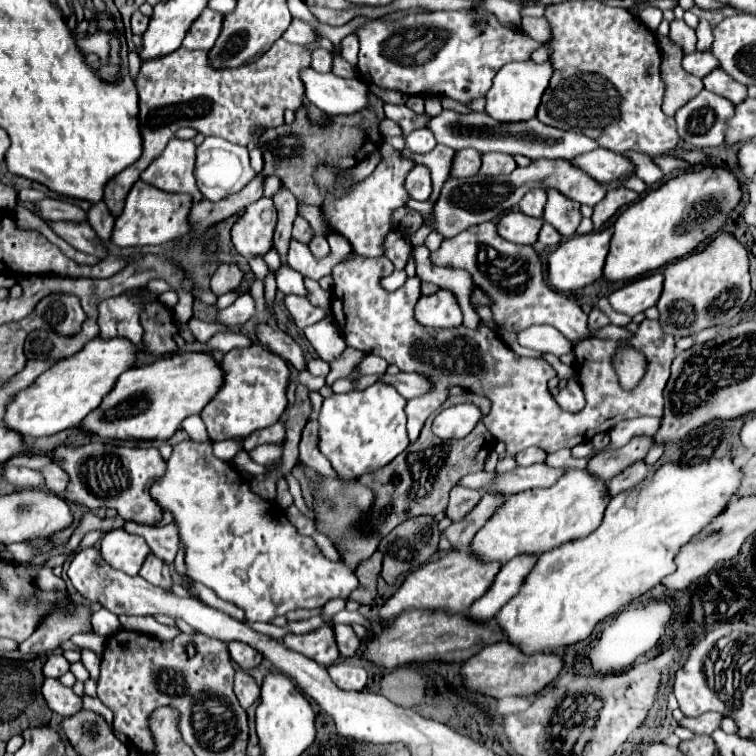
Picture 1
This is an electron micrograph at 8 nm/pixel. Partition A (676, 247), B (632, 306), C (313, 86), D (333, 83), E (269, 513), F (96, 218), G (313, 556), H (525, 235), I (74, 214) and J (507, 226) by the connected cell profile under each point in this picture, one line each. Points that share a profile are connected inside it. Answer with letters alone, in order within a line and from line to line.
A
B
C D
E G
F
H J
I

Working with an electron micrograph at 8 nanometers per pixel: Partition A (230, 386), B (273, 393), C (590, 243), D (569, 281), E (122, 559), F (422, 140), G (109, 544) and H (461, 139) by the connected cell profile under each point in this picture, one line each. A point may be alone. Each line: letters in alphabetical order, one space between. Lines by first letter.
A B
C D
E G
F
H

